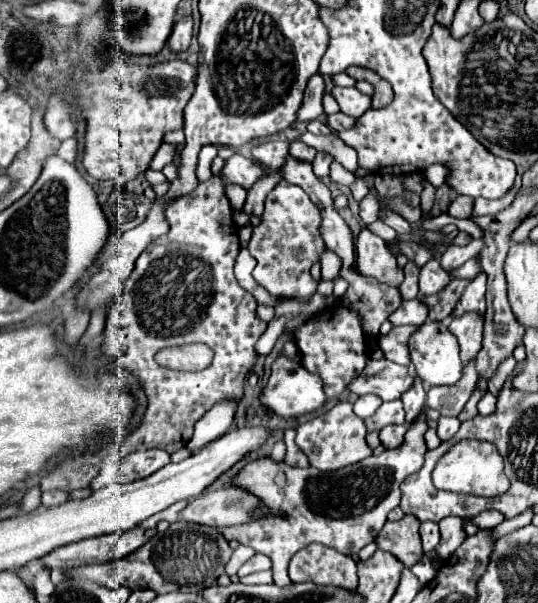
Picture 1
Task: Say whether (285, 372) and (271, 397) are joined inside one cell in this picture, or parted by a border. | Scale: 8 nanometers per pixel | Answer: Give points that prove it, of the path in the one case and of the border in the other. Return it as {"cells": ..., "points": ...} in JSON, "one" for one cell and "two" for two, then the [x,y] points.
{"cells":"one","points":[[276,393]]}

